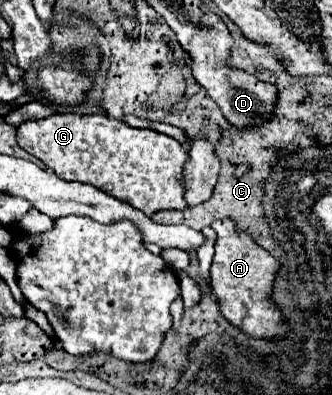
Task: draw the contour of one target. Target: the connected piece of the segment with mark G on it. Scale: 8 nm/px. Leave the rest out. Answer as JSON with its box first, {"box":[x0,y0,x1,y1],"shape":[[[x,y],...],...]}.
{"box":[18,115,190,217],"shape":[[[52,115],[46,119],[28,119],[18,127],[18,145],[26,149],[30,155],[38,157],[46,167],[50,167],[64,181],[80,181],[94,185],[106,195],[120,199],[136,209],[140,209],[146,217],[152,217],[156,211],[164,209],[186,209],[188,203],[184,199],[184,163],[190,159],[184,147],[154,129],[134,129],[118,119],[104,119],[104,115]]]}

